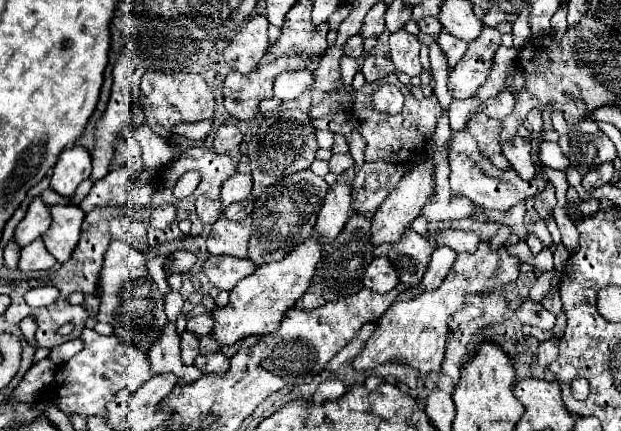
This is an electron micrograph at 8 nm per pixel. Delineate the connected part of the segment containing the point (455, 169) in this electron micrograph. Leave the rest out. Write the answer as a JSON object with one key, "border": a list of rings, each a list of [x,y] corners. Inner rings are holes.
{"border":[[[456,131],[452,133],[452,143],[448,151],[450,161],[450,185],[454,195],[464,195],[472,199],[476,205],[484,209],[494,209],[500,213],[506,213],[510,207],[518,205],[520,201],[534,199],[538,193],[544,191],[548,185],[546,177],[534,177],[532,181],[524,181],[518,177],[514,169],[498,169],[494,167],[488,157],[484,157],[474,141],[474,137],[468,131]]]}

